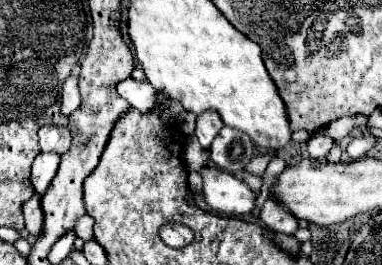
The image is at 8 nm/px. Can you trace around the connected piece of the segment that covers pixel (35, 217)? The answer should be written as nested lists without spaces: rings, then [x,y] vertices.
[[[33,194],[25,204],[23,204],[23,216],[25,216],[25,228],[29,230],[29,234],[37,234],[41,230],[41,222],[43,222],[43,210],[39,206],[39,196]]]

